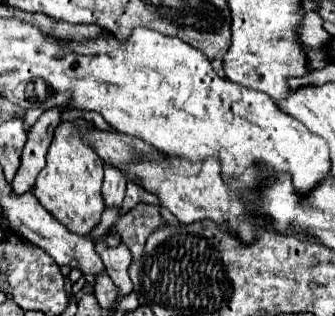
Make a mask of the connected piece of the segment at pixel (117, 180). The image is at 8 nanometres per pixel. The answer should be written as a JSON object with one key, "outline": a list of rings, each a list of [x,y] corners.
{"outline":[[[115,166],[105,168],[103,198],[105,198],[107,206],[119,206],[123,202],[125,184],[127,184],[127,178],[125,178],[125,174],[121,174],[119,168],[115,168]]]}

